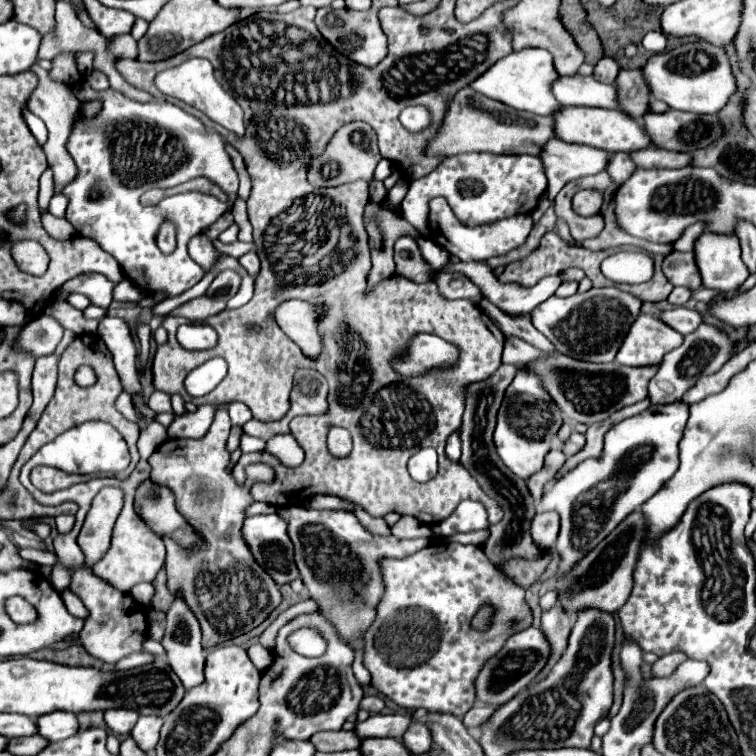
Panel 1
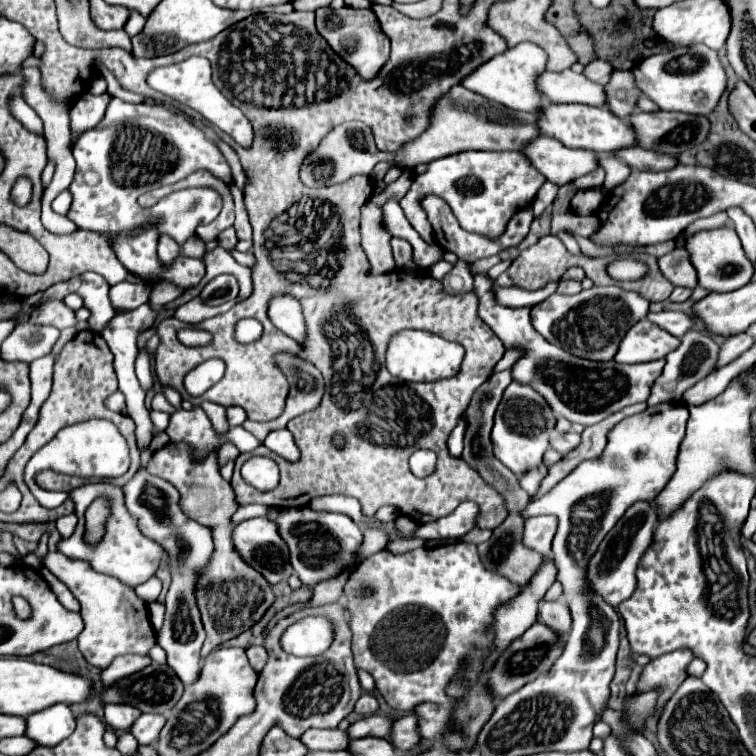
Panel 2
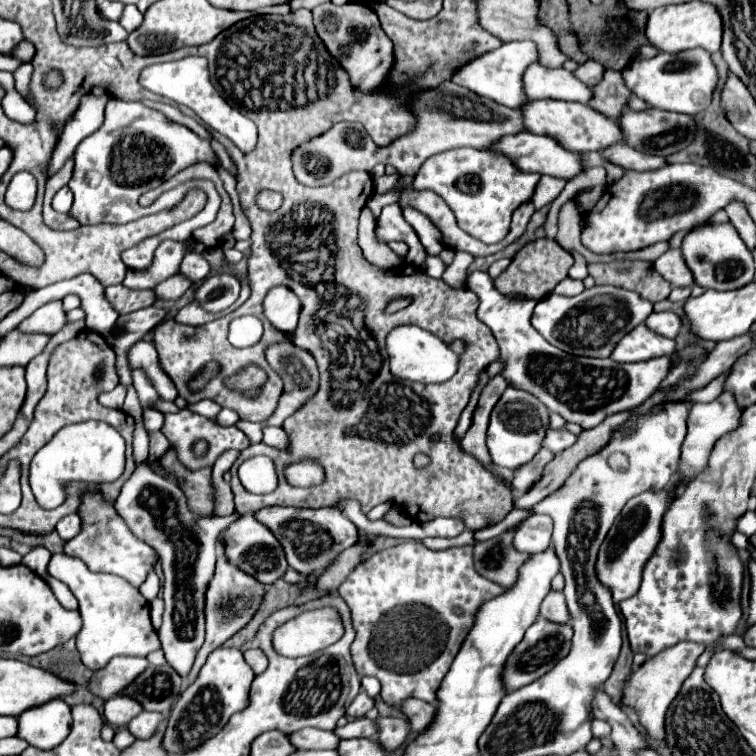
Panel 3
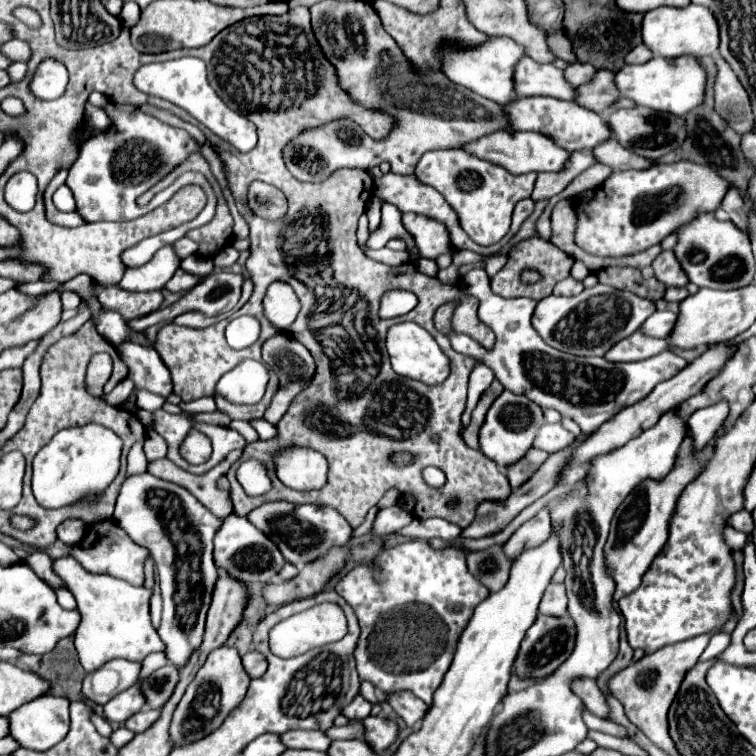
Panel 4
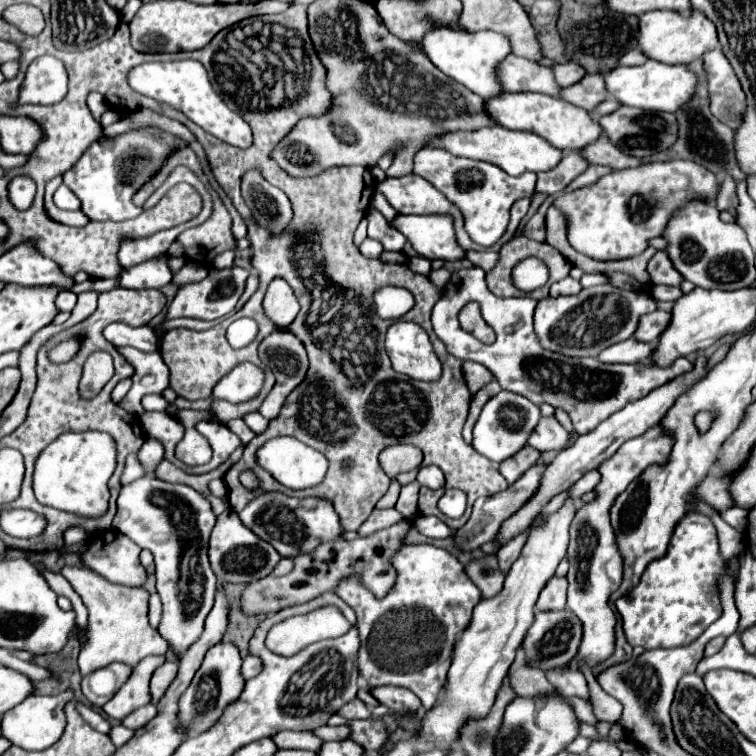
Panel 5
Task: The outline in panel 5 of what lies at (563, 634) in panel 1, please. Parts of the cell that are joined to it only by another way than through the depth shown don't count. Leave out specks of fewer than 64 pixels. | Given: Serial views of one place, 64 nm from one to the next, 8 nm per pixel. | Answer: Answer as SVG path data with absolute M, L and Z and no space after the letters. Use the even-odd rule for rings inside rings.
M552 576L546 586L540 592L538 598L538 608L540 610L562 610L566 606L566 588L568 588L568 580L566 576Z

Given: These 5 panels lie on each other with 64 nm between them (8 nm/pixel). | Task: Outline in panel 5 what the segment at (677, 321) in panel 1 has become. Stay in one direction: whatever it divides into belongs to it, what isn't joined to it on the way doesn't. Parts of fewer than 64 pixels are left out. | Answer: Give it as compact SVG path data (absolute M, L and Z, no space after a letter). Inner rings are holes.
M664 310L644 314L640 316L638 328L632 338L636 338L638 342L654 342L662 334L662 330L668 326L668 320L670 320L670 312L664 312Z

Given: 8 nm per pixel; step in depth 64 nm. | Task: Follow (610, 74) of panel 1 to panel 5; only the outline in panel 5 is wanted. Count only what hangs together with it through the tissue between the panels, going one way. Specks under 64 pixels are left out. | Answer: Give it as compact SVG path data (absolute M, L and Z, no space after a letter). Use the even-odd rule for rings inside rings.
M566 62L566 64L552 64L550 70L554 72L554 78L558 82L558 86L572 86L576 84L586 72L584 68L578 68L578 64L572 64L572 62Z

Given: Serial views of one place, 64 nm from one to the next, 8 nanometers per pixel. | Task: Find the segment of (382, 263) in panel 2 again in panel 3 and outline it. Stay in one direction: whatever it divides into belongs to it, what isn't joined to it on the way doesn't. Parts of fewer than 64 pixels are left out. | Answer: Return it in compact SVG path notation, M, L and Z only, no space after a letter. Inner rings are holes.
M368 208L361 211L358 225L358 244L363 256L370 263L385 269L394 269L402 265L402 257L391 248L377 240L374 232L374 216Z

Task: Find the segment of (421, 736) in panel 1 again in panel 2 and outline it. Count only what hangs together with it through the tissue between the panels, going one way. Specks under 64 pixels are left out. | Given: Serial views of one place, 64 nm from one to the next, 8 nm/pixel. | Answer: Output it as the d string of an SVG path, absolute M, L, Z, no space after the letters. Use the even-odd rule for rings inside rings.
M406 714L402 718L396 718L392 722L392 730L390 730L388 740L392 742L392 746L396 750L408 750L414 744L418 744L420 736L418 736L418 730L416 730L416 716Z

